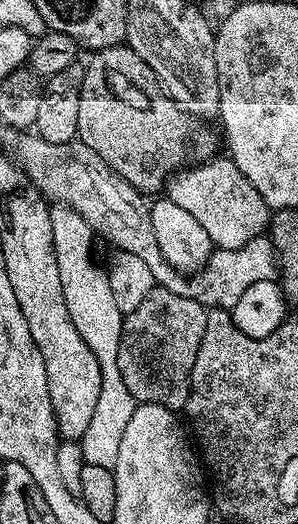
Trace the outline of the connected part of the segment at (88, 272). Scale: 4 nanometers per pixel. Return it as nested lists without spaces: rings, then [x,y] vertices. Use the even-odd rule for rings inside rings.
[[[54,204],[50,208],[51,235],[55,243],[55,259],[59,263],[59,280],[63,283],[63,299],[67,303],[67,315],[75,323],[75,331],[83,335],[83,343],[91,347],[99,363],[101,387],[99,400],[87,431],[79,439],[85,464],[95,467],[107,467],[113,470],[115,459],[119,459],[119,443],[123,440],[123,431],[131,415],[135,415],[138,401],[127,391],[123,375],[119,372],[119,339],[123,315],[115,307],[115,295],[111,295],[109,274],[93,262],[93,241],[95,234],[92,227],[71,207]]]

